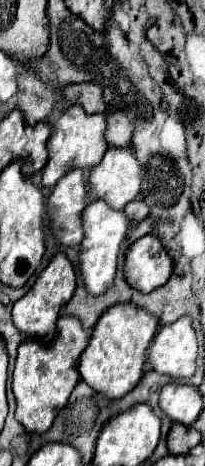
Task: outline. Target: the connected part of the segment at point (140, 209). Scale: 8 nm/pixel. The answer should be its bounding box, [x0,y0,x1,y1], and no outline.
[124,199,150,221]

